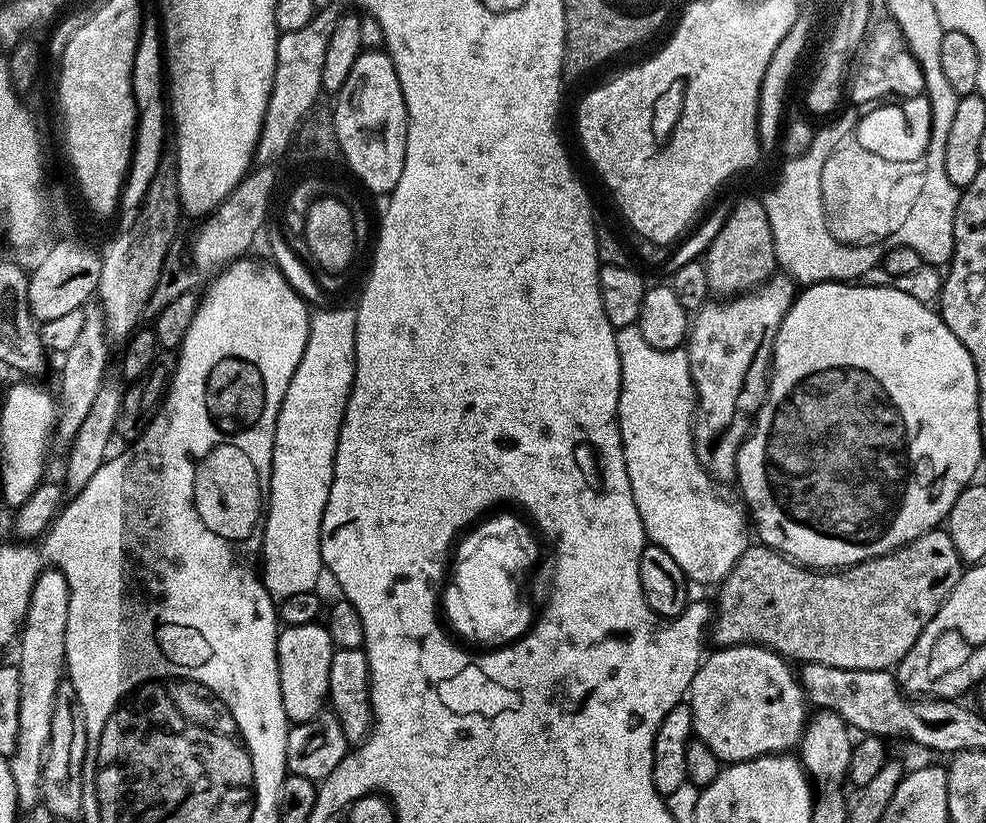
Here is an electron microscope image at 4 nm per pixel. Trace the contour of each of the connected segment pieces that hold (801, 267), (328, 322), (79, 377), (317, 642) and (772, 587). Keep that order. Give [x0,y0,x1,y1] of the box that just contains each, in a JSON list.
[[762,116,961,285],[261,306,356,602],[58,306,110,442],[276,623,333,724],[710,530,965,670]]

